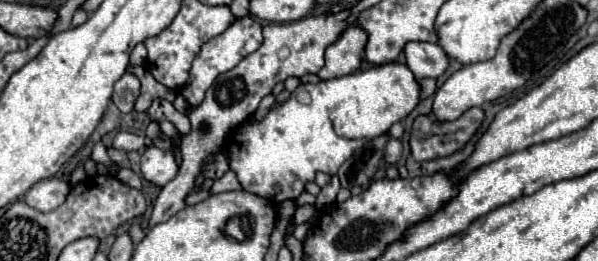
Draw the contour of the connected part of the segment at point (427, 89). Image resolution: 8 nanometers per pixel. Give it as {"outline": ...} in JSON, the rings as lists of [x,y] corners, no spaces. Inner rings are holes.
{"outline":[[[422,78],[422,80],[418,80],[418,84],[420,84],[420,100],[424,100],[436,92],[436,80],[434,78]]]}

